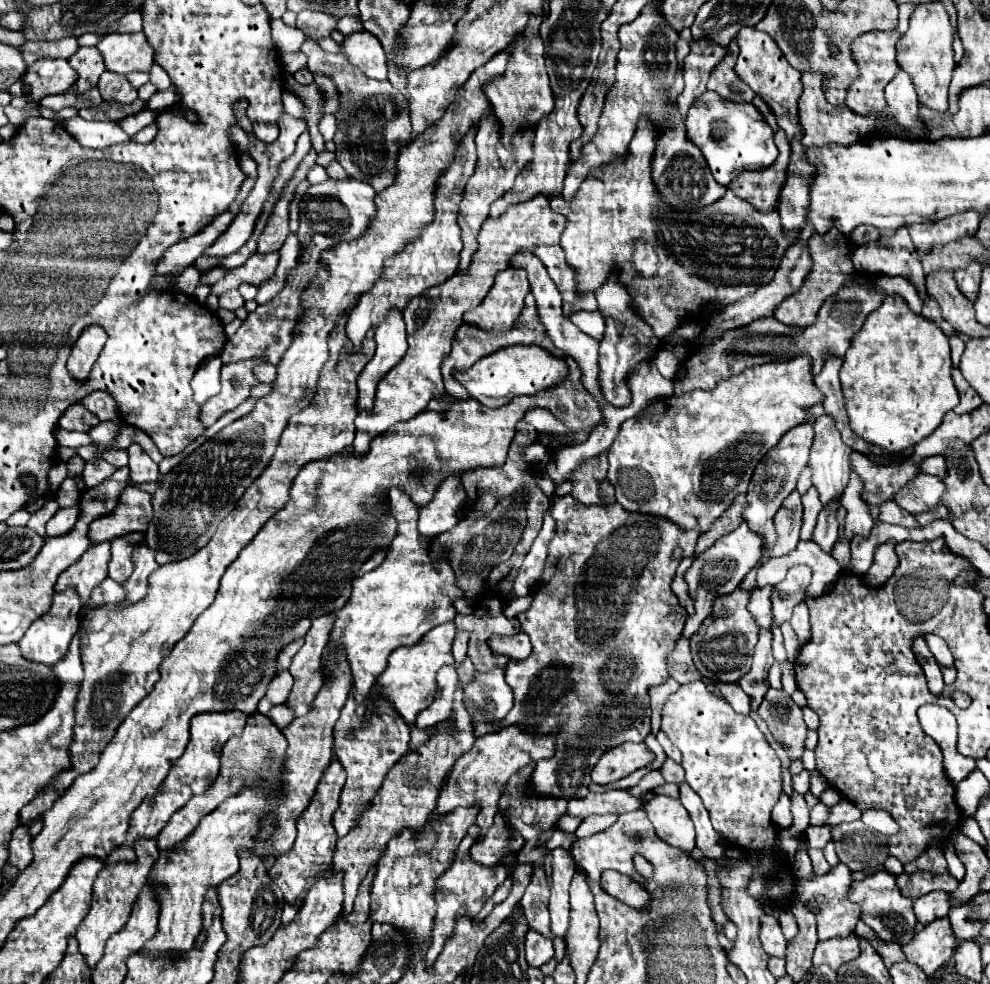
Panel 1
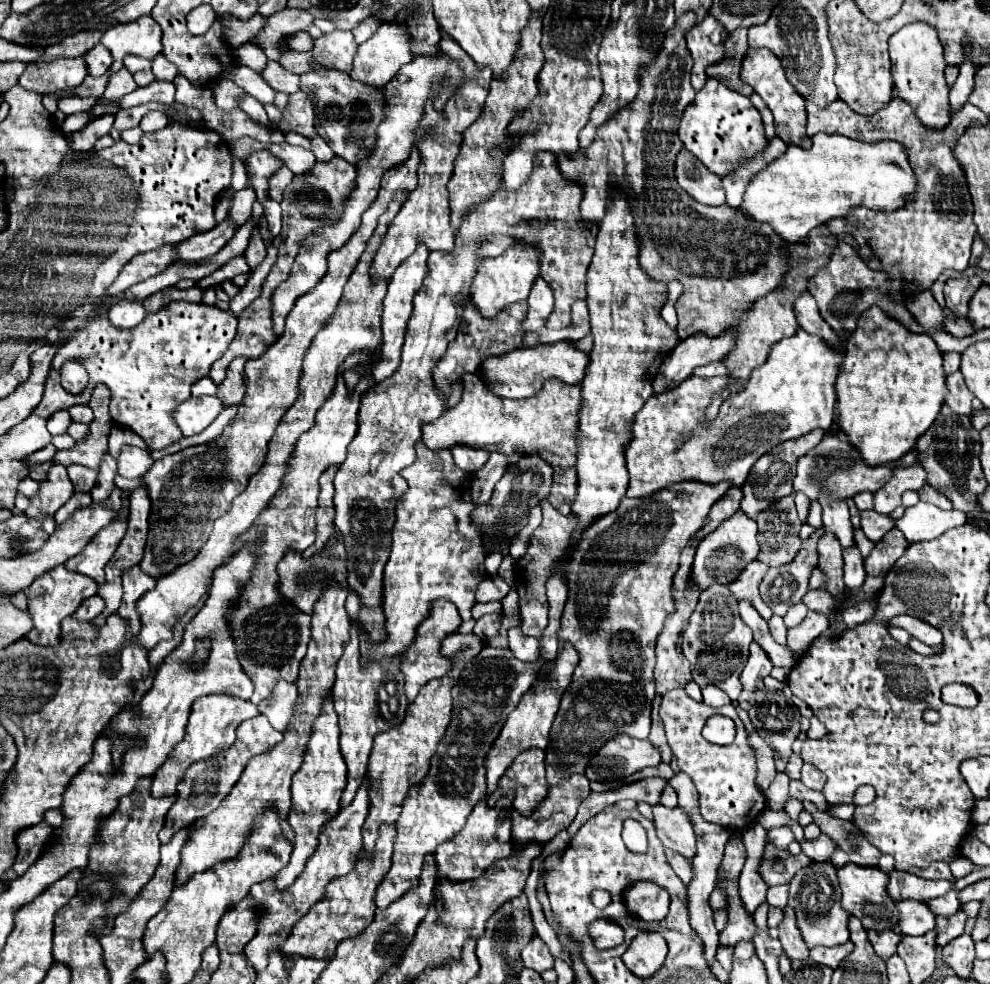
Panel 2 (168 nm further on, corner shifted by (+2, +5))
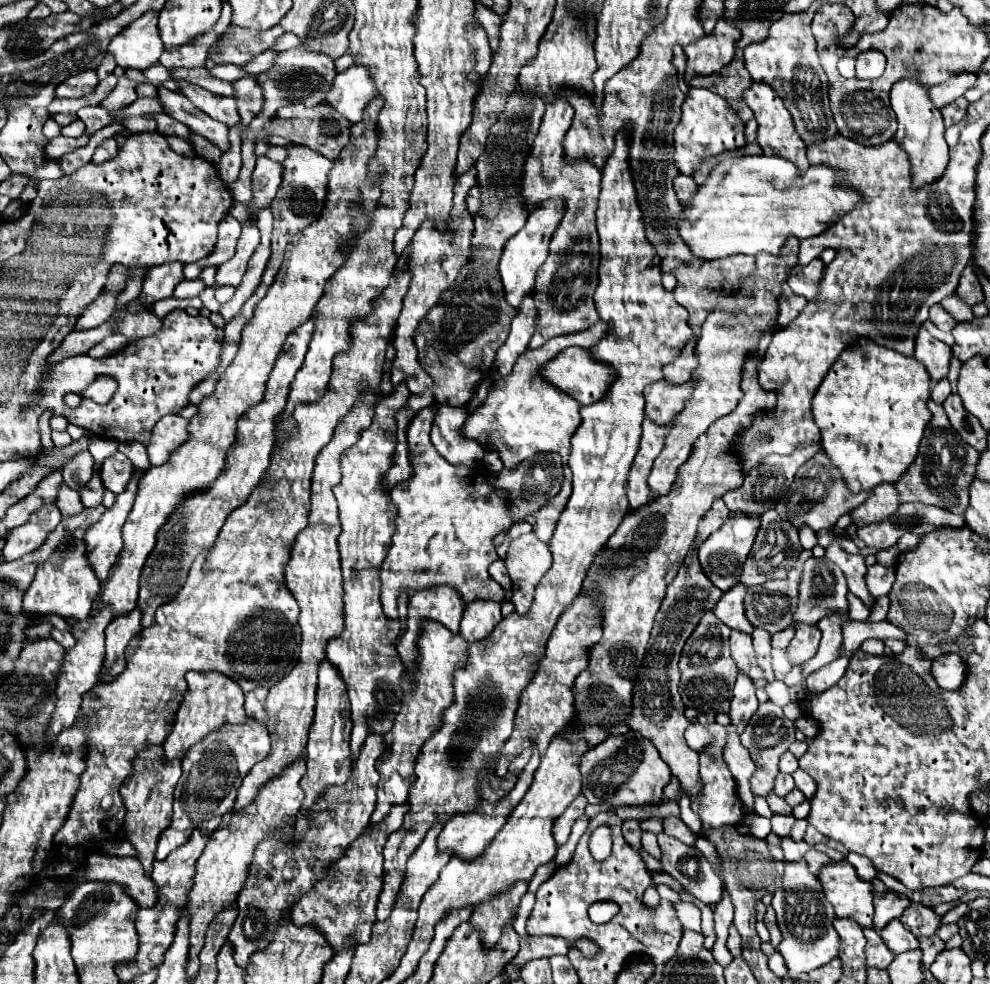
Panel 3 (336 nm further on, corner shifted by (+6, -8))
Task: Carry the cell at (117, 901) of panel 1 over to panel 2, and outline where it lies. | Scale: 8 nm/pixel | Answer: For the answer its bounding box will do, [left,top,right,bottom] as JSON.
[85,777,177,935]

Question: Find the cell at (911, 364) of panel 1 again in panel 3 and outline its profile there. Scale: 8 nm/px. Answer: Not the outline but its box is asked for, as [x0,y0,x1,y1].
[813,338,933,494]

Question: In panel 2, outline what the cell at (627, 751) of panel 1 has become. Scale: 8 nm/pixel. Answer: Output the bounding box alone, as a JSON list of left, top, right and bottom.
[585,735,661,781]

